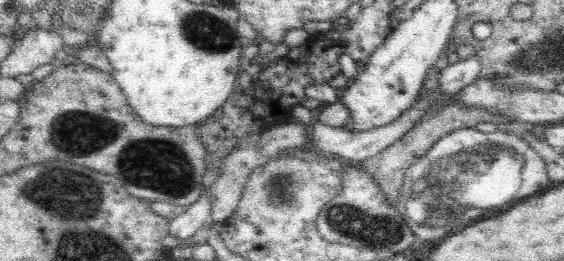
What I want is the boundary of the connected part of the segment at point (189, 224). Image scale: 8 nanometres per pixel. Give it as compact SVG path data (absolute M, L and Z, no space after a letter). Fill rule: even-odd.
M208 187L194 203L186 206L186 211L169 221L169 234L180 240L191 238L210 221L210 212L211 187Z

